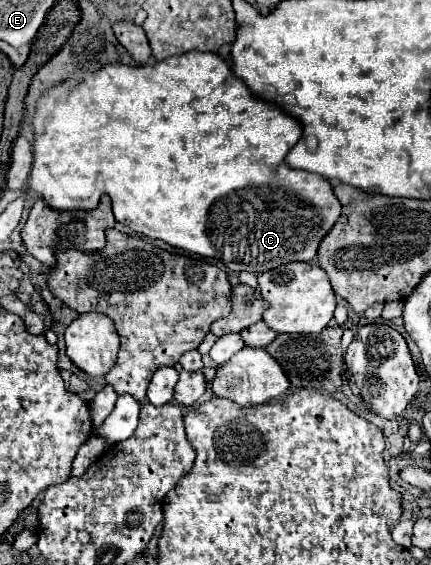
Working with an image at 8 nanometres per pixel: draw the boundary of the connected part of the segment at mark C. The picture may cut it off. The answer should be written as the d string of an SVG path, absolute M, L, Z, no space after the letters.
M189 51L185 55L175 55L163 61L157 61L155 65L143 65L143 67L127 67L127 65L105 65L99 73L89 73L81 81L77 81L71 89L63 87L57 91L57 103L43 103L37 107L33 129L35 129L35 163L29 177L29 187L35 191L41 199L45 199L53 209L67 211L67 209L93 209L97 207L103 193L107 193L113 201L113 215L119 223L127 225L139 235L161 239L173 247L211 257L221 259L227 269L241 273L251 271L255 275L271 271L275 267L293 263L293 261L313 261L319 249L321 239L333 229L335 221L341 215L341 203L333 193L331 183L309 171L295 171L291 173L291 167L285 163L285 155L289 149L301 139L303 127L299 119L285 113L277 103L263 101L255 97L249 87L239 79L233 69L215 53L201 53L201 51Z

